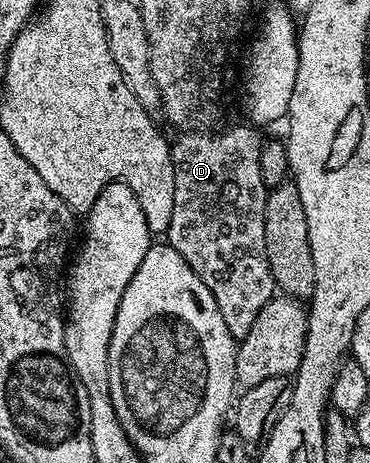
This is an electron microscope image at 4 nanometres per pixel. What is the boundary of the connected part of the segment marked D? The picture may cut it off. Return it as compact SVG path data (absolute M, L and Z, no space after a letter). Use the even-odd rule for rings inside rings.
M243 124L224 132L183 130L173 140L173 222L169 222L165 233L166 243L189 262L197 278L209 286L209 294L217 298L217 310L221 310L221 318L225 318L225 326L229 326L229 334L233 334L236 342L249 334L261 306L265 306L276 291L269 258L265 254L265 202L269 191L265 182L261 182L261 154L265 140L255 133L258 131L254 127Z

